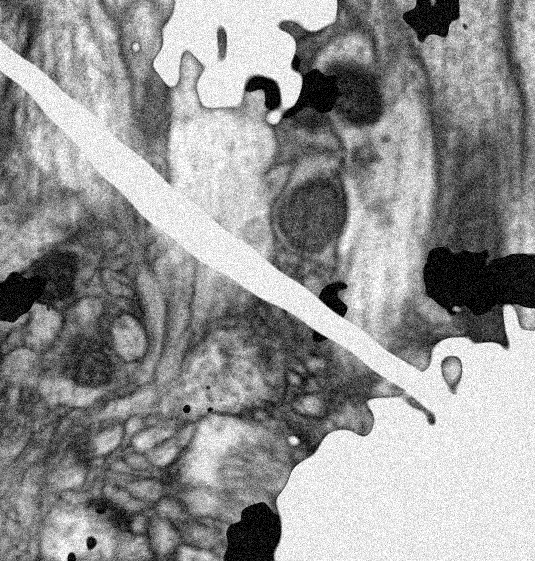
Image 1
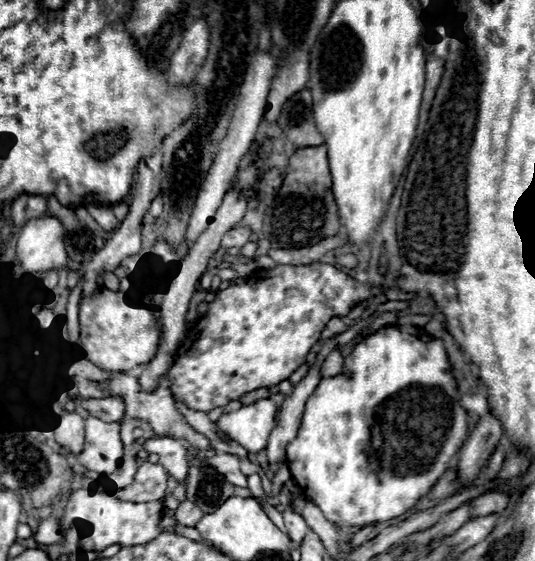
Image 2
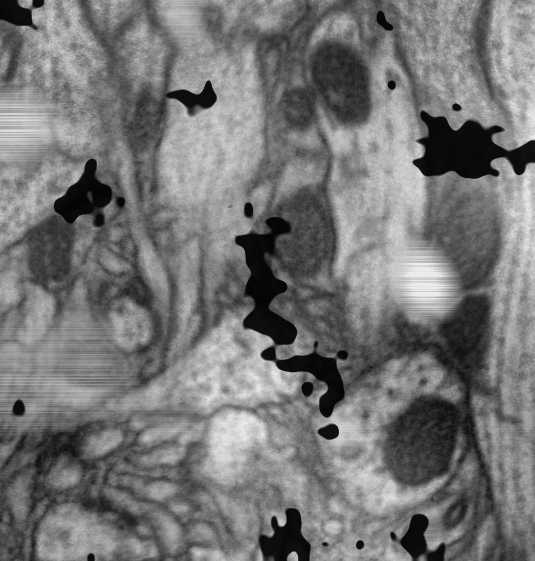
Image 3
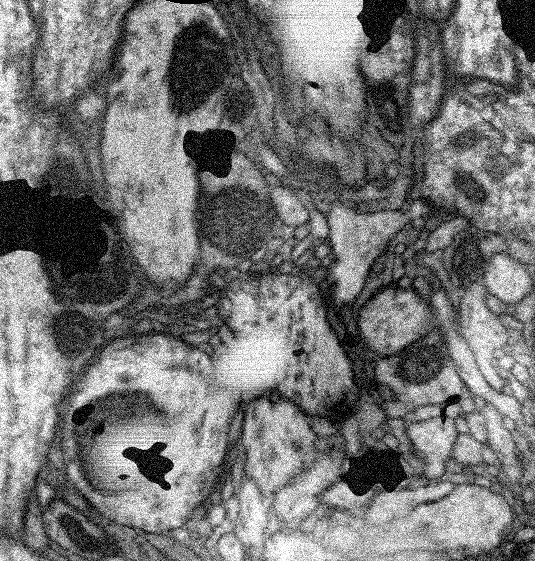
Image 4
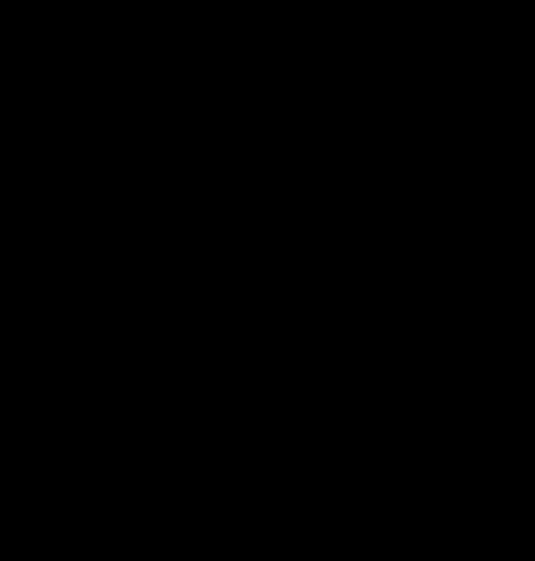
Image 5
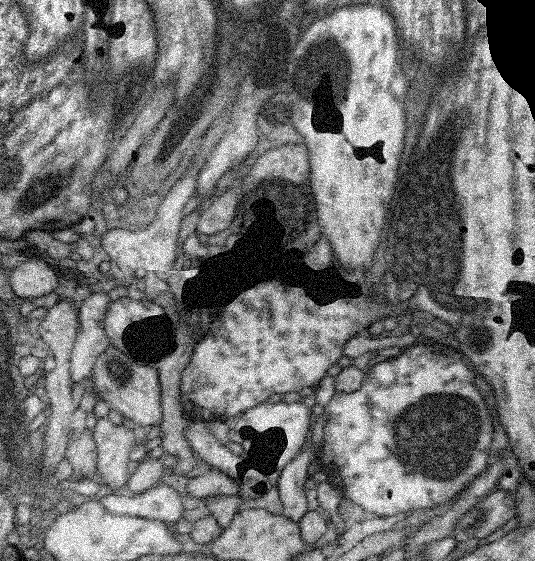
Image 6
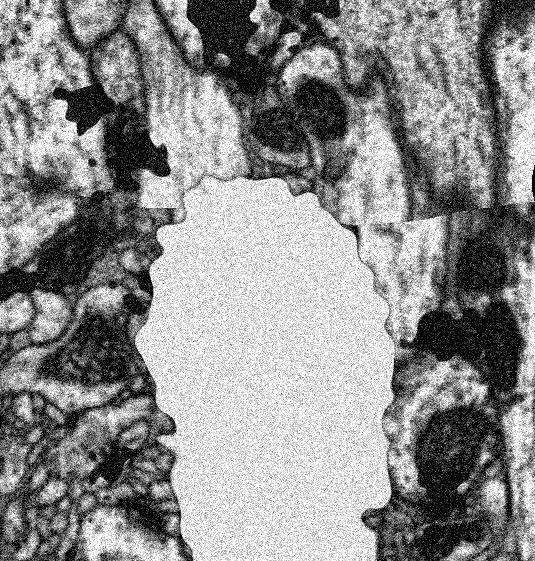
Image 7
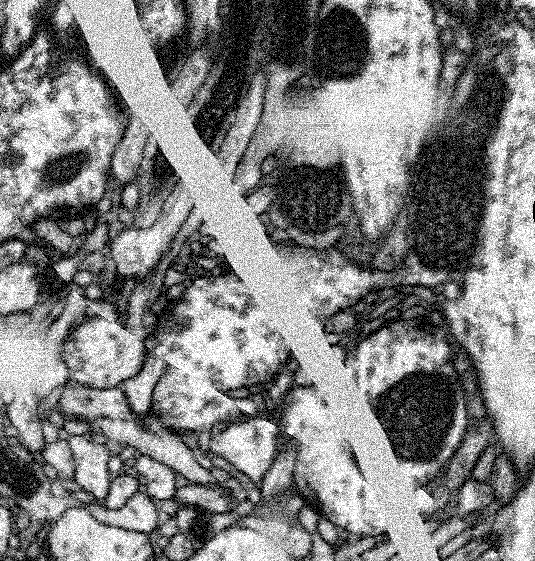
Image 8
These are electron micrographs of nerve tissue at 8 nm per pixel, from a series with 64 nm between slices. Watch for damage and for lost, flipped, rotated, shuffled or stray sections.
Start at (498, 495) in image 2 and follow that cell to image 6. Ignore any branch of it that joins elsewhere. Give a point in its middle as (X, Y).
(500, 507)

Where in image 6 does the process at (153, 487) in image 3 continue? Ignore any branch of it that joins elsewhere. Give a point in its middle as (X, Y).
(214, 483)

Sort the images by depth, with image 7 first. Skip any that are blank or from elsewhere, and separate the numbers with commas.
7, 1, 3, 4, 6, 8, 2

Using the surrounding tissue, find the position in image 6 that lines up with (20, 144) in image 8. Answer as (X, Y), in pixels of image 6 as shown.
(23, 153)

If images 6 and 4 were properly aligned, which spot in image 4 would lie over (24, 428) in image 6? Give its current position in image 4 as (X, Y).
(526, 420)

